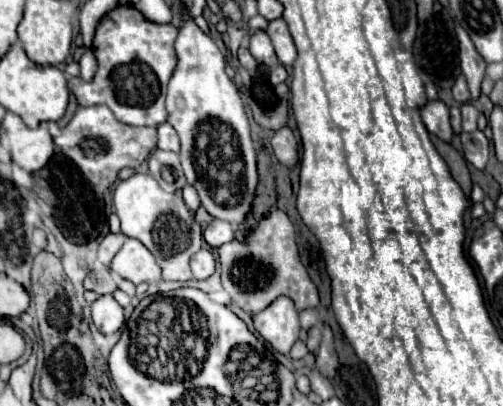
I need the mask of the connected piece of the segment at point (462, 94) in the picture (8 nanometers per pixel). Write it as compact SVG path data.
M460 75L452 87L452 95L456 101L460 103L468 103L470 101L470 91L468 91L468 83L466 83L466 77Z

